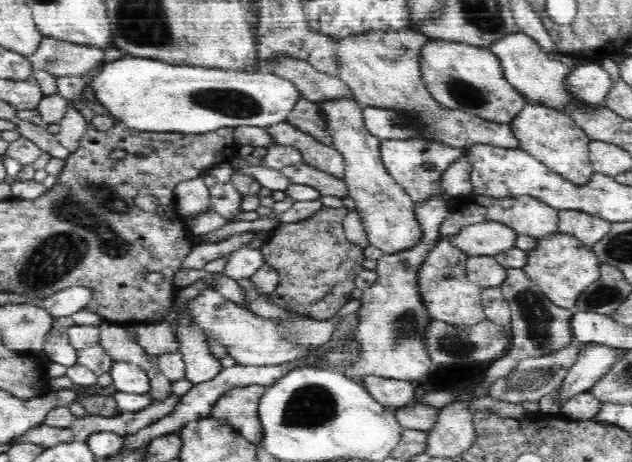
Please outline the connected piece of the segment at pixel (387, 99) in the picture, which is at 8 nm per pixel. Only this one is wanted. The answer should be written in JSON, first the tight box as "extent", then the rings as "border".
{"extent":[333,29,521,150],"border":[[[366,29],[355,35],[335,37],[333,58],[337,76],[350,87],[354,99],[362,106],[380,105],[406,111],[408,115],[418,115],[424,125],[424,139],[465,150],[476,143],[521,150],[520,140],[508,124],[449,109],[432,98],[421,74],[421,48],[429,39],[422,33],[407,29],[394,32]]]}

